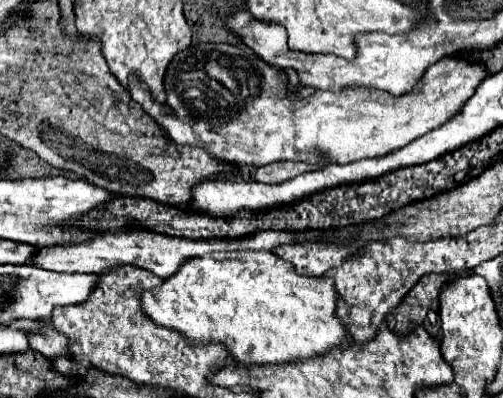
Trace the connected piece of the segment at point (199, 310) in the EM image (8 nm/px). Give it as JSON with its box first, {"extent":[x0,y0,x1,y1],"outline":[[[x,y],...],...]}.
{"extent":[139,252,353,366],"outline":[[[211,252],[209,256],[199,256],[185,262],[169,280],[161,286],[145,290],[139,298],[141,310],[155,320],[159,326],[173,328],[181,332],[193,344],[209,344],[221,342],[227,346],[229,354],[235,362],[245,366],[265,366],[265,364],[281,364],[293,360],[307,360],[319,354],[325,354],[339,344],[353,344],[345,326],[335,316],[335,284],[333,278],[309,278],[295,272],[295,268],[275,256],[273,252]]]}

